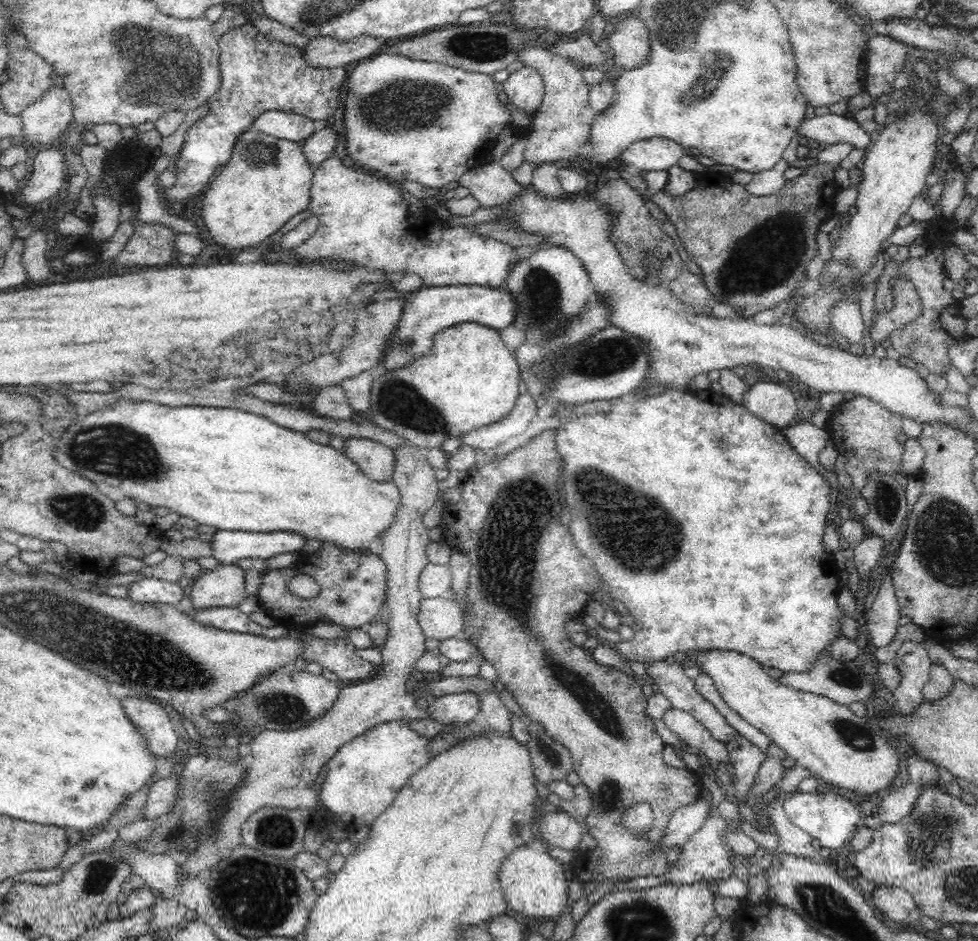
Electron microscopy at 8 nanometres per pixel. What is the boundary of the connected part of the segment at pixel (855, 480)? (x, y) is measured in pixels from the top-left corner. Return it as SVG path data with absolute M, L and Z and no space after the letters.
M860 395L853 400L845 400L833 413L830 413L824 429L828 431L830 441L839 448L840 453L848 454L850 450L856 450L845 467L852 479L852 485L860 490L867 484L870 470L879 470L886 474L895 474L894 472L900 470L903 449L896 441L896 436L901 432L901 428L902 423L897 414L867 396Z

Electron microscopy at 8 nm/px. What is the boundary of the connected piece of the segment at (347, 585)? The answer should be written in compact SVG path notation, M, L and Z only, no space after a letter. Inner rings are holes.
M325 544L318 552L311 553L296 562L293 567L284 569L269 570L263 575L263 584L257 596L261 609L272 617L277 625L285 629L304 630L312 623L331 623L334 625L342 625L348 629L363 628L368 625L373 618L378 617L382 606L386 604L386 570L387 567L380 557L375 556L368 551L366 554L349 554L334 544ZM298 574L309 574L320 586L318 594L312 598L303 598L295 595L286 587L286 584Z

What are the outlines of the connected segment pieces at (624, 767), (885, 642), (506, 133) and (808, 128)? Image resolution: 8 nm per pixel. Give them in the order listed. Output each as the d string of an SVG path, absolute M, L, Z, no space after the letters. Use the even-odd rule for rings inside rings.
M550 428L543 431L540 435L533 437L530 441L524 445L514 449L512 452L500 456L494 456L491 454L488 462L482 465L480 468L472 470L466 476L465 481L460 486L462 488L461 501L458 504L447 504L446 513L440 523L440 528L443 532L441 543L448 544L453 550L459 550L463 552L470 559L472 563L471 571L468 577L468 598L472 602L472 612L474 616L465 613L466 628L462 637L468 639L472 645L478 646L480 654L485 660L492 663L492 666L497 672L498 681L505 685L505 688L513 695L514 700L520 704L520 708L525 712L526 720L533 720L539 722L544 727L544 730L568 753L570 753L572 770L580 776L582 784L590 791L590 798L592 800L592 808L585 819L589 834L594 837L597 845L592 852L588 852L588 860L593 860L592 864L586 864L586 868L574 868L574 872L582 872L578 874L578 878L582 881L586 881L590 884L597 885L594 891L587 895L588 906L591 906L600 896L608 894L610 890L613 890L611 886L612 882L608 879L610 876L615 876L615 882L620 879L633 879L639 876L658 876L667 871L666 859L664 855L658 855L651 859L642 859L640 852L650 844L650 842L656 842L664 835L667 824L670 817L680 807L693 805L702 796L703 781L698 774L694 774L690 769L678 769L669 766L662 759L662 751L664 750L665 743L658 735L654 721L648 719L644 715L646 710L647 700L642 694L642 689L639 685L636 685L628 675L620 673L620 671L604 671L604 666L596 663L592 658L592 651L589 652L583 646L576 646L570 643L568 639L568 633L564 630L564 625L569 620L577 619L584 612L583 608L591 598L594 590L599 588L600 575L594 567L594 564L578 549L570 528L568 526L561 525L561 516L563 514L563 494L561 493L561 466L563 465L562 457L557 449L556 436L557 428ZM646 803L648 807L652 809L652 822L648 826L648 830L644 830L642 834L635 834L625 827L622 822L622 817L627 815L630 807L634 805Z
M888 567L887 573L880 579L878 593L867 614L866 630L870 633L871 643L876 649L887 647L897 634L901 617L895 594L891 570Z
M506 127L489 150L492 160L479 161L457 180L459 186L468 188L470 195L478 202L477 206L488 208L502 204L506 200L512 200L518 192L522 192L522 188L525 188L516 183L501 165L501 155L519 139L516 127Z
M830 113L804 118L795 132L804 143L811 140L818 142L820 149L844 143L852 145L854 149L865 149L873 139L853 118Z

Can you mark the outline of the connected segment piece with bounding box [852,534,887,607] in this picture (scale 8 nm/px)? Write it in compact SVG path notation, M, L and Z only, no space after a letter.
M872 534L862 540L862 544L852 546L856 576L858 575L859 578L857 588L855 588L855 592L852 592L856 607L859 607L870 594L871 588L868 585L870 573L878 564L886 544L886 540L882 536Z

